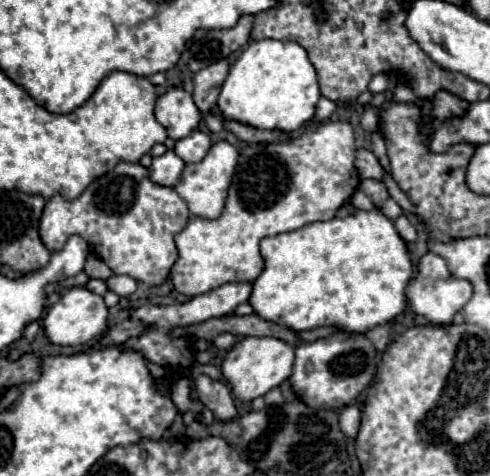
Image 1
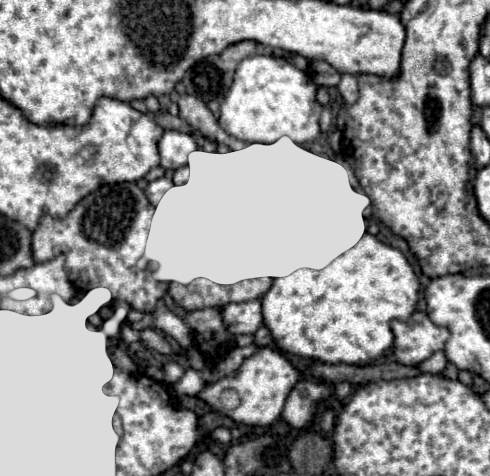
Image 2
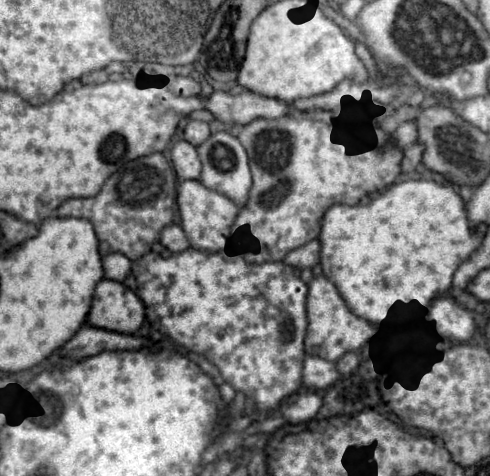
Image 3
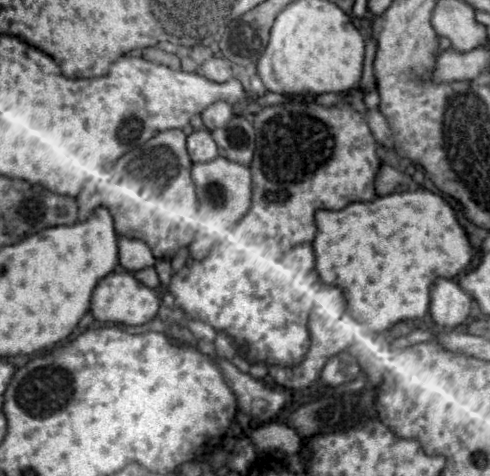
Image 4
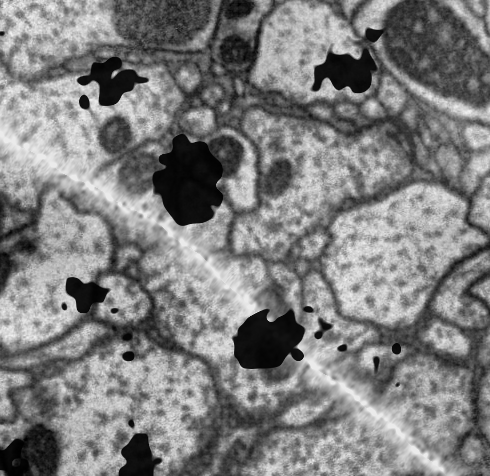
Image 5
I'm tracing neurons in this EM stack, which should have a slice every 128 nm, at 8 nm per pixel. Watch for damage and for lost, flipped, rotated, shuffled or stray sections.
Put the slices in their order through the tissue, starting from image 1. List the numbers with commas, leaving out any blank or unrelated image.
1, 2, 4, 3, 5

